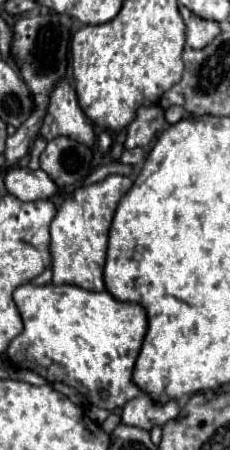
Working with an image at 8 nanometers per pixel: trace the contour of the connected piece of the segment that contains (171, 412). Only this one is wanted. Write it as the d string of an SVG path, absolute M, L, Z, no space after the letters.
M141 393L139 397L127 401L123 407L123 423L141 427L141 429L151 429L155 423L165 425L169 419L175 419L179 415L179 403L177 401L167 401L167 403L155 403L147 393Z

